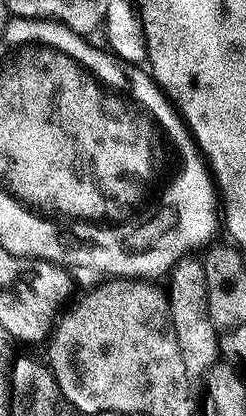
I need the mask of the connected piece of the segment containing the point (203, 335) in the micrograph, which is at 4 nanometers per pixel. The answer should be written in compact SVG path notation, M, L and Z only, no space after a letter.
M187 257L182 259L174 266L173 271L169 272L169 279L170 320L176 329L180 357L184 361L187 377L191 381L198 381L201 375L202 378L209 376L220 359L220 329L212 321L209 313L208 285L201 258Z

